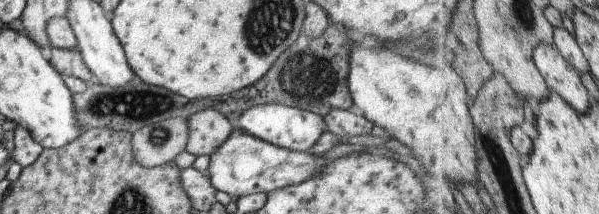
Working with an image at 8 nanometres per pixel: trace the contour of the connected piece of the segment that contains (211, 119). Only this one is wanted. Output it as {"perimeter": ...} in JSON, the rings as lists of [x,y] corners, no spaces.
{"perimeter":[[[201,109],[185,118],[187,121],[188,139],[185,151],[196,157],[209,156],[232,131],[229,120],[214,109]]]}

